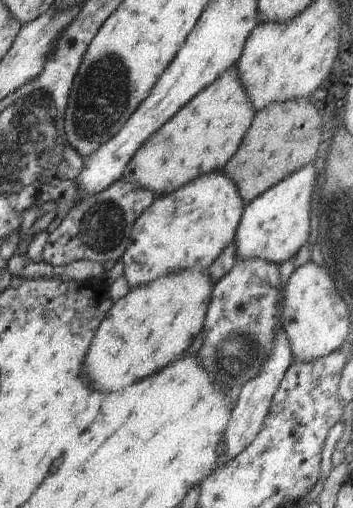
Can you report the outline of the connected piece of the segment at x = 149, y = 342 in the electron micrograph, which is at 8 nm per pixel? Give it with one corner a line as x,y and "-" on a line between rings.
178,270
174,274
164,274
144,286
130,288
124,298
113,302
108,315
102,320
84,358
82,372
98,390
120,392
124,386
130,386
132,382
138,382
180,360
204,326
212,290
214,284
208,270

